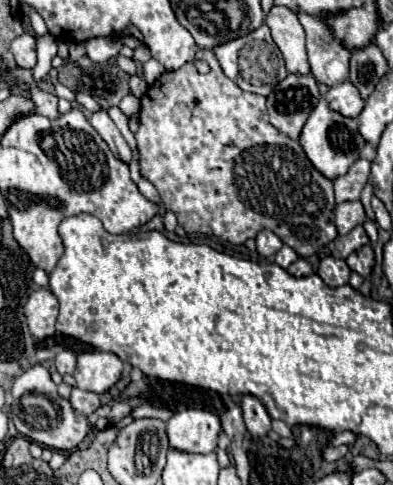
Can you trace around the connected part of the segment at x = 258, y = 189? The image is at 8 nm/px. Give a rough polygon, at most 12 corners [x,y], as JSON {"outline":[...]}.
{"outline":[[211,50],[141,98],[141,176],[187,234],[337,236],[333,182]]}

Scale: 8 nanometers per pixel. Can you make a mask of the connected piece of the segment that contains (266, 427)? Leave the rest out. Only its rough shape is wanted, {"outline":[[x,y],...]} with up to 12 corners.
{"outline":[[255,396],[241,400],[245,426],[253,436],[269,434],[271,418]]}

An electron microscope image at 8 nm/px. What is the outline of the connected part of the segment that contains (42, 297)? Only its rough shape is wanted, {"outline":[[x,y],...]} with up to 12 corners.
{"outline":[[47,288],[23,306],[33,338],[55,334],[59,304]]}

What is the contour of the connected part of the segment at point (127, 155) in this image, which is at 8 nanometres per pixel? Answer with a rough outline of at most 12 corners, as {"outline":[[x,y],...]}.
{"outline":[[91,114],[89,122],[121,162],[131,162],[131,148],[107,116]]}

